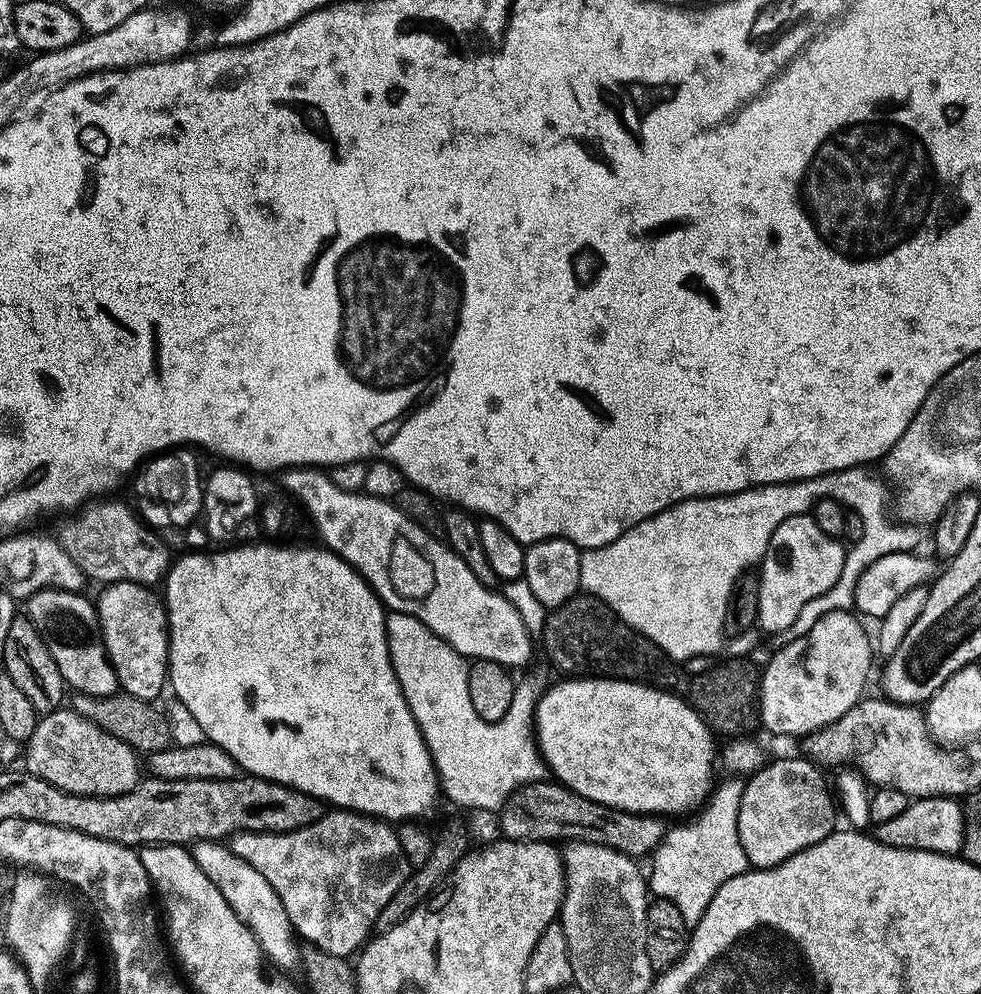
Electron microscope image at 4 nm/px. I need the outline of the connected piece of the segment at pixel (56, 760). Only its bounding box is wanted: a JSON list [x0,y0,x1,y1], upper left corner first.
[23,707,142,796]

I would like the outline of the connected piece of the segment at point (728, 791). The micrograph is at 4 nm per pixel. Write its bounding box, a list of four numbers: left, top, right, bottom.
[646,778,750,926]

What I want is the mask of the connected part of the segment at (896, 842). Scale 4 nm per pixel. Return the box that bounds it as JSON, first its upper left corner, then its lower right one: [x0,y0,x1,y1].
[875,796,964,856]

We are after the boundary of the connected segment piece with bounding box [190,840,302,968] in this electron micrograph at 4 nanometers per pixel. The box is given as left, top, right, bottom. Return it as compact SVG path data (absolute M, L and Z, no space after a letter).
M198 840L191 845L190 851L194 862L198 862L198 870L218 886L218 894L226 898L230 910L242 918L244 925L252 931L260 944L263 959L276 968L292 968L301 963L302 952L298 945L298 937L290 918L286 914L286 906L282 906L282 898L274 894L274 886L254 870L248 862L238 858L227 843L218 840Z

